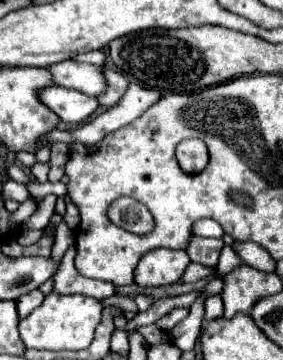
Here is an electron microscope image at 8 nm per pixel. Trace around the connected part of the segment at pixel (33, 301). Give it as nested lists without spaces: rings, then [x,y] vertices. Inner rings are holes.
[[[32,289],[32,293],[26,293],[24,297],[20,297],[16,301],[19,319],[22,320],[28,316],[28,313],[32,313],[42,303],[42,299],[44,299],[44,295],[40,289]]]

